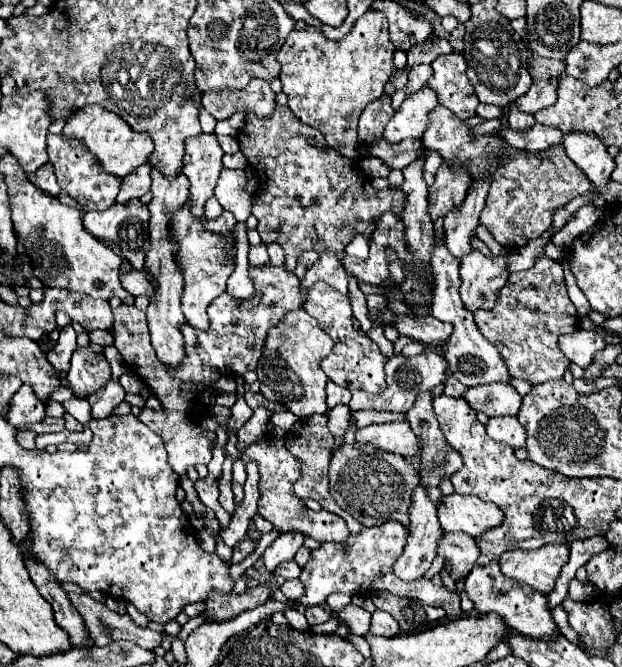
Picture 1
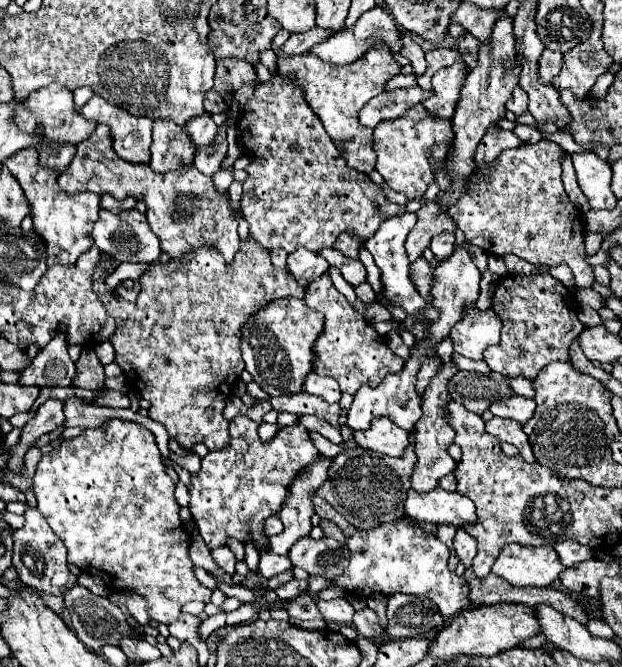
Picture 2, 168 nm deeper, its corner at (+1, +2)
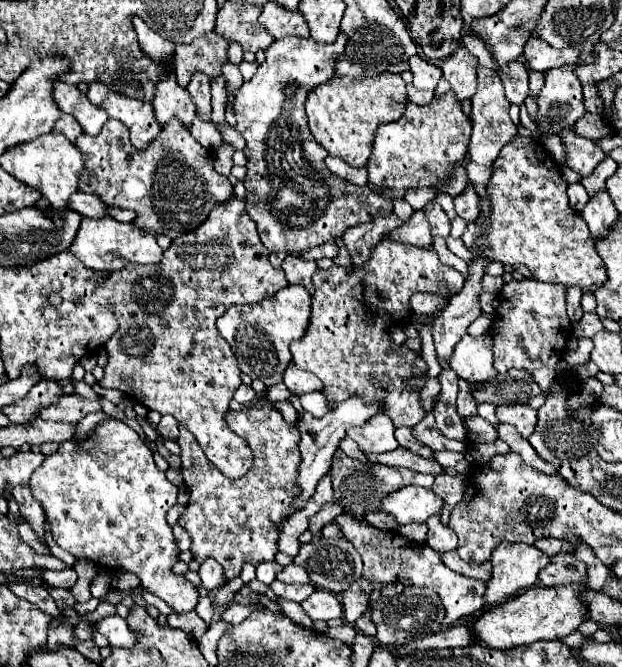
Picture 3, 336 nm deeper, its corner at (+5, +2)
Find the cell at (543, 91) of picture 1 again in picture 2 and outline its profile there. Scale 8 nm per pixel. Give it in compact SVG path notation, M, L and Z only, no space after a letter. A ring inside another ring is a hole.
M545 49L541 59L539 59L539 77L541 77L541 81L551 83L553 77L561 71L561 67L563 67L563 53Z

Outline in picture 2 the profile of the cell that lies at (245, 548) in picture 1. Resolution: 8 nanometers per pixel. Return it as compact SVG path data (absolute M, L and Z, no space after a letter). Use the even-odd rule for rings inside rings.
M215 549L211 551L211 557L215 559L215 563L227 573L227 575L233 575L233 567L235 567L235 555L231 553L231 549Z

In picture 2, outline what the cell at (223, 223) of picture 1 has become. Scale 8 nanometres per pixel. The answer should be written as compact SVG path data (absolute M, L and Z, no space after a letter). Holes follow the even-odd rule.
M233 167L229 169L219 169L215 175L213 175L213 181L215 181L215 187L223 193L229 189L229 185L233 183Z

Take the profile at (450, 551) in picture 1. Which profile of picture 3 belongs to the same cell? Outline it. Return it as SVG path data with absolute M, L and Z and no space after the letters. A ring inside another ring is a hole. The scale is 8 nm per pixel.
M429 519L427 521L427 543L435 549L435 551L455 551L457 549L457 536L449 527L443 527L439 519Z

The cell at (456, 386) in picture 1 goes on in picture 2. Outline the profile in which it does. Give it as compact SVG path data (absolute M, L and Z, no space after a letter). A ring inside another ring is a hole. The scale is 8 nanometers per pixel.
M459 371L449 385L449 395L463 403L469 411L481 415L491 407L491 403L511 397L513 389L509 387L509 379L499 373L475 373L475 371Z

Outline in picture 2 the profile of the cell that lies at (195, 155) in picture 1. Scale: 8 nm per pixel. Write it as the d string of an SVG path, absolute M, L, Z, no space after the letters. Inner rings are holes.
M201 113L191 117L191 121L187 121L187 131L191 133L191 139L195 141L195 147L203 147L203 145L211 145L215 135L217 135L217 125L211 119L211 113Z

